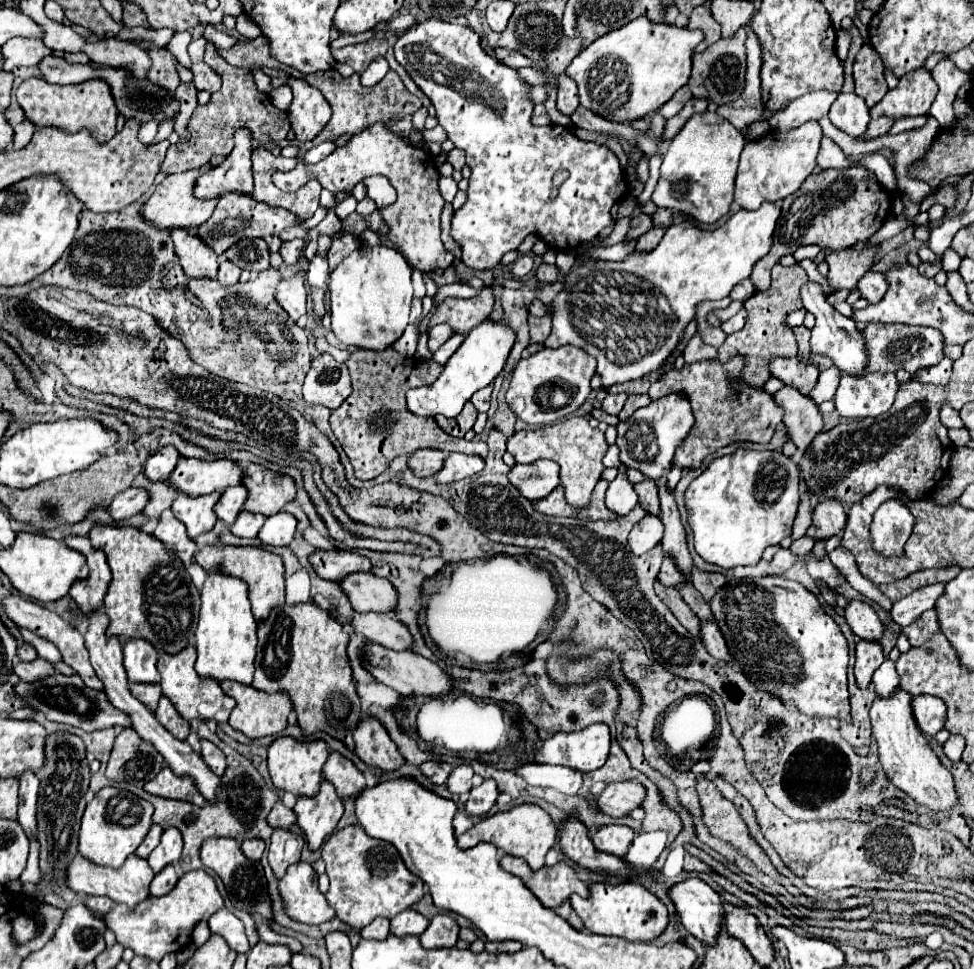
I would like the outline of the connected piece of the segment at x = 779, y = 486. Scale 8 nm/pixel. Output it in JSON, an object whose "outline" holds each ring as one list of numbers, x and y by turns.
{"outline":[[738,449,734,455,714,459,684,493,696,553,722,569,756,565,766,547,790,537,800,503,798,483,798,465,778,451]]}

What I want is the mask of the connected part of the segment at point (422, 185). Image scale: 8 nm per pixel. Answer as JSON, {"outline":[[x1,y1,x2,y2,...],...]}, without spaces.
{"outline":[[384,123,372,125,364,129,364,133,354,135,350,145,336,149,318,165,302,165,298,163,290,171,278,171,272,175,272,183,282,191,298,191,310,179,318,179,320,185,332,193,350,191,358,181,384,175,390,185,396,189,396,201,384,209,380,209,384,221,390,225,390,237,386,237,392,245,396,245,408,263,418,271,434,271,448,269,454,261,454,255,444,249,440,241,440,213,444,207,444,199,438,191,438,167,434,157,422,149,406,143,402,137,394,135,392,129]]}

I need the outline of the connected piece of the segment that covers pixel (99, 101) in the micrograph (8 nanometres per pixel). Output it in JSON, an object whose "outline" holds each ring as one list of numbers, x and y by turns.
{"outline":[[26,79,18,91,16,91,18,103,24,109,24,115,28,121,32,121,36,127,56,127,64,129,66,133,78,133,82,129,88,129,90,135,104,143,116,135,116,107,110,99,110,87,104,81,86,81,82,85,50,85,44,79]]}

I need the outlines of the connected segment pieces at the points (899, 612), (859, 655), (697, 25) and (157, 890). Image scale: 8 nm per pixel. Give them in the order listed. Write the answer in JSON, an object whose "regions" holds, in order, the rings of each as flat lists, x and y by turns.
{"regions":[[[936,583,936,585,928,585,928,587,922,587,898,601,892,603,892,609,890,609,890,615,892,619,900,625,900,627,906,627,910,625,912,621,916,621,924,611,932,609,934,607,934,601,942,595,942,589,944,589,944,583]],[[858,641,856,645,856,663,854,663,854,675,856,675,856,683,860,689,866,689,872,681,874,671,882,665,884,655,882,655,882,647,880,643,868,643,868,641]],[[694,7,692,13,690,13,690,19,688,19,688,29,700,29,704,33,704,41,694,49,696,53,702,53,708,45,716,43,720,39,720,29,718,29,718,23,714,21,712,13,708,7]],[[168,865,166,869,162,869,162,873,158,873,154,877,154,881,150,883,150,897,162,897,166,893,170,893,174,889,178,881,178,871,174,865]]]}

